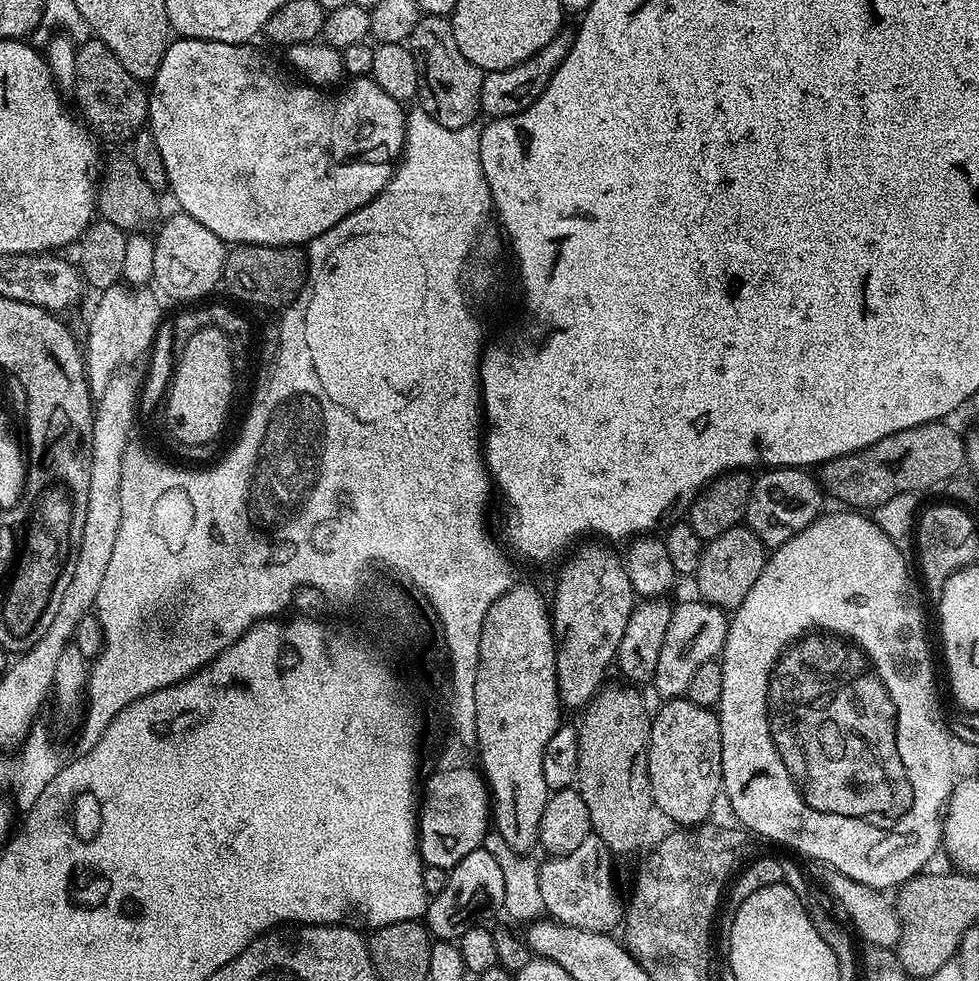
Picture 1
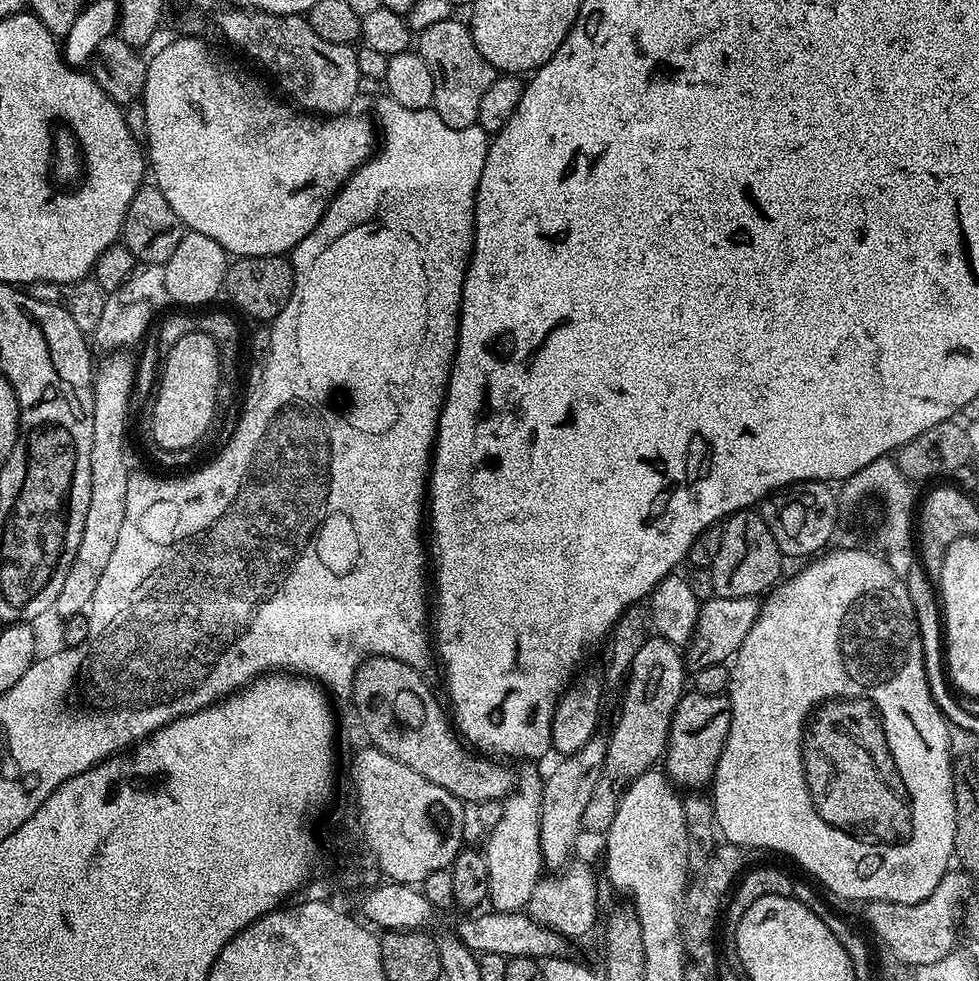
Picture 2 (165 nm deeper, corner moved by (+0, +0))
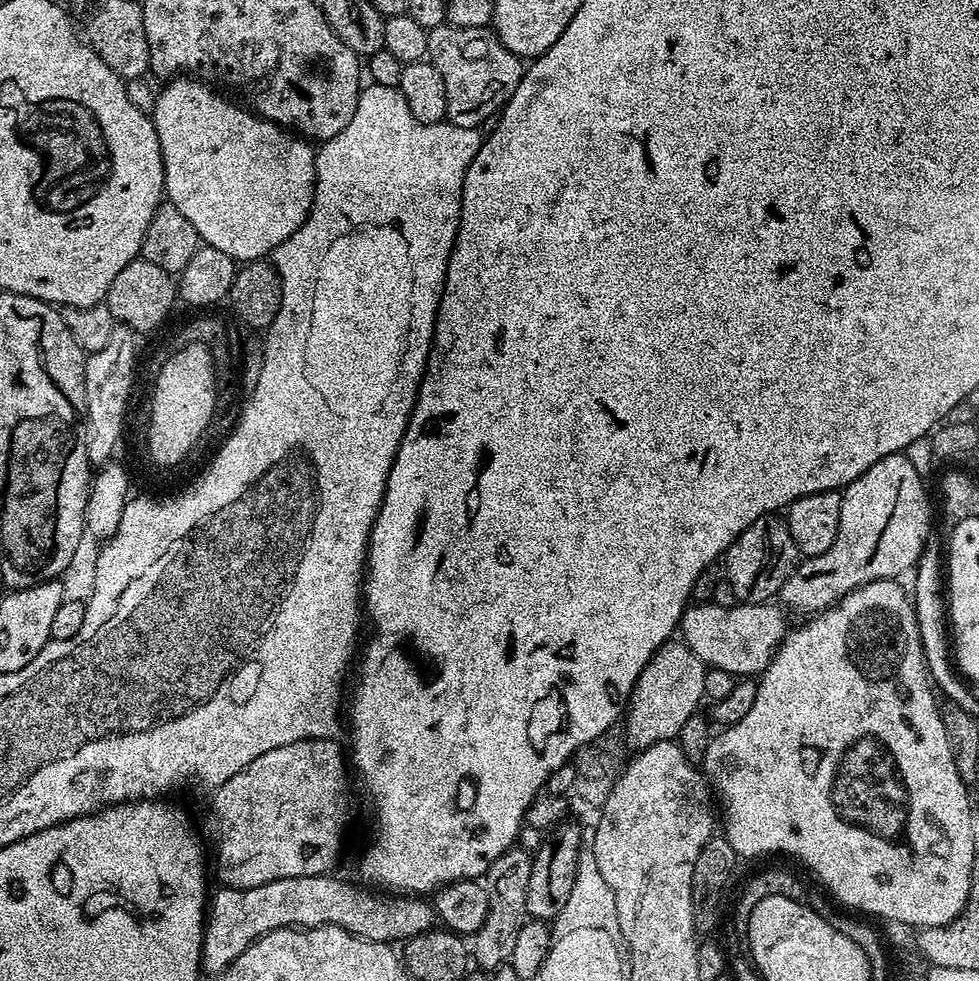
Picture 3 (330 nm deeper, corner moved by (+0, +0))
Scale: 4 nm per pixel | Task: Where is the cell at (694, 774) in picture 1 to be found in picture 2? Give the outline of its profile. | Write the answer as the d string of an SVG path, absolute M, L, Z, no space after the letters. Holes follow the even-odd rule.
M695 690L685 691L684 697L680 699L674 710L668 735L666 753L668 779L684 790L700 790L711 785L716 775L718 758L728 737L731 721L732 701L727 695L711 696Z

